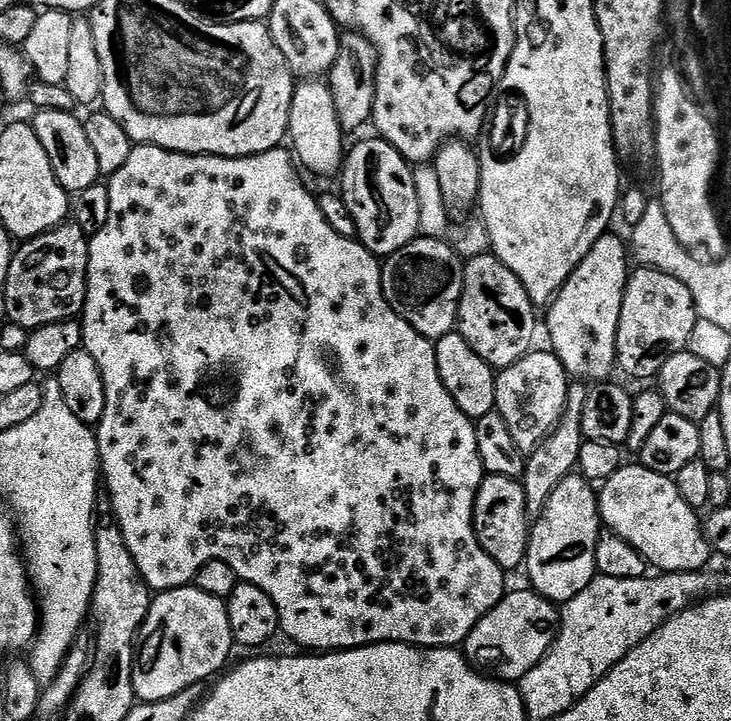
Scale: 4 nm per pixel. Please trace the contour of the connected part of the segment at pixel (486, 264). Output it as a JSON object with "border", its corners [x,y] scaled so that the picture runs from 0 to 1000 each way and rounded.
{"border":[[[676,352],[647,355],[635,368],[635,395],[632,397],[632,413],[624,437],[624,455],[629,466],[637,469],[637,474],[673,509],[674,513],[685,513],[703,508],[703,502],[714,498],[721,488],[729,487],[728,470],[733,466],[733,433],[735,423],[720,408],[714,391],[706,381],[685,363]]]}

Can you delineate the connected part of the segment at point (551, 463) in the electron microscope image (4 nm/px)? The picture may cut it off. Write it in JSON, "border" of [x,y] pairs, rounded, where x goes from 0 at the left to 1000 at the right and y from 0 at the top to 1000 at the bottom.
{"border":[[[788,530],[777,540],[777,562],[769,580],[761,587],[761,594],[751,602],[748,610],[737,617],[720,638],[714,670],[720,685],[721,710],[724,717],[737,716],[744,706],[752,685],[763,680],[763,669],[784,659],[791,649],[791,630],[796,630],[799,598],[796,596],[796,569],[802,563],[806,540],[798,531]]]}

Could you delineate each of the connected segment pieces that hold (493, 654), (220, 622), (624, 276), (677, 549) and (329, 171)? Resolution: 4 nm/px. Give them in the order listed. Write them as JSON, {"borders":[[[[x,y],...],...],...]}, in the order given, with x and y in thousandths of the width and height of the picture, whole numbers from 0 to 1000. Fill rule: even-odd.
{"borders":[[[[726,818],[696,820],[648,868],[646,878],[635,886],[632,903],[636,915],[647,926],[662,935],[672,935],[680,943],[710,946],[752,902],[761,889],[763,843],[754,832],[747,832]]],[[[267,813],[212,822],[181,911],[186,971],[198,976],[222,974],[249,957],[278,950],[278,943],[289,945],[308,925],[317,899],[320,889],[308,834]]],[[[829,325],[813,336],[807,352],[796,358],[796,363],[780,380],[780,386],[766,398],[766,406],[755,417],[750,433],[750,466],[755,470],[754,487],[759,488],[769,508],[777,515],[778,523],[793,530],[815,535],[830,528],[839,515],[844,515],[843,470],[845,469],[845,441],[851,436],[851,413],[859,395],[862,370],[862,344],[839,325]]],[[[874,641],[855,642],[833,666],[825,667],[818,692],[825,731],[862,752],[893,789],[904,795],[955,793],[967,784],[963,781],[971,773],[971,761],[959,717],[953,706],[930,689],[921,662],[900,657]]],[[[430,110],[405,117],[397,141],[394,189],[397,190],[397,209],[406,229],[417,240],[421,237],[432,244],[464,245],[473,215],[473,198],[471,200],[473,186],[462,169],[462,155],[457,147],[454,125],[447,115]]]]}

